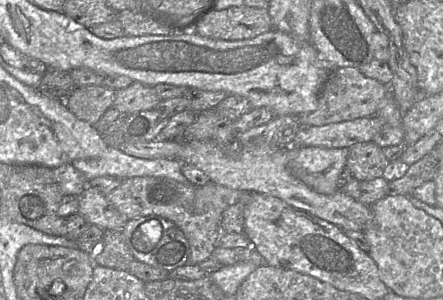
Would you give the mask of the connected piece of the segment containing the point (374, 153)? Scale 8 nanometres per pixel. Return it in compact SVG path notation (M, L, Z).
M363 142L348 148L346 167L360 181L370 181L382 176L387 161L382 149L374 142Z

